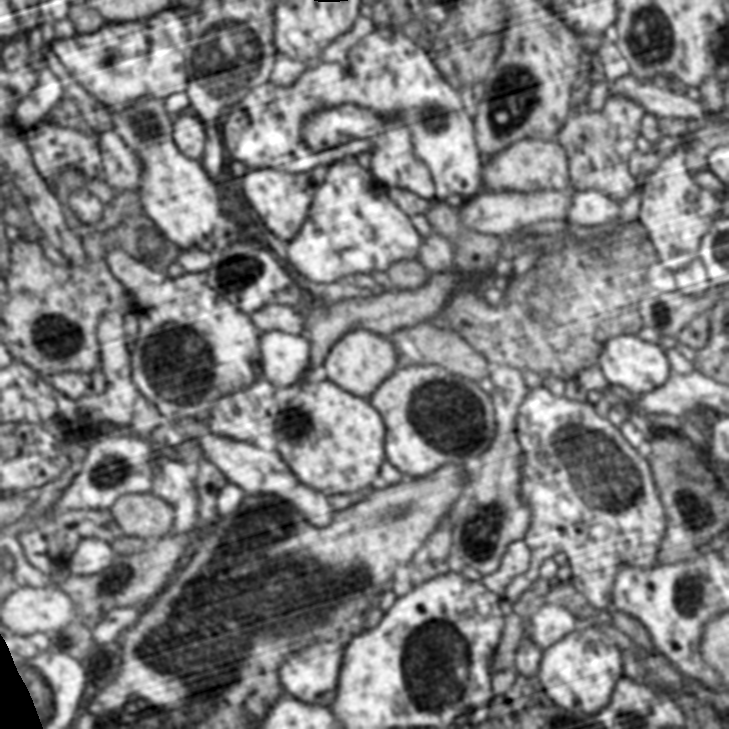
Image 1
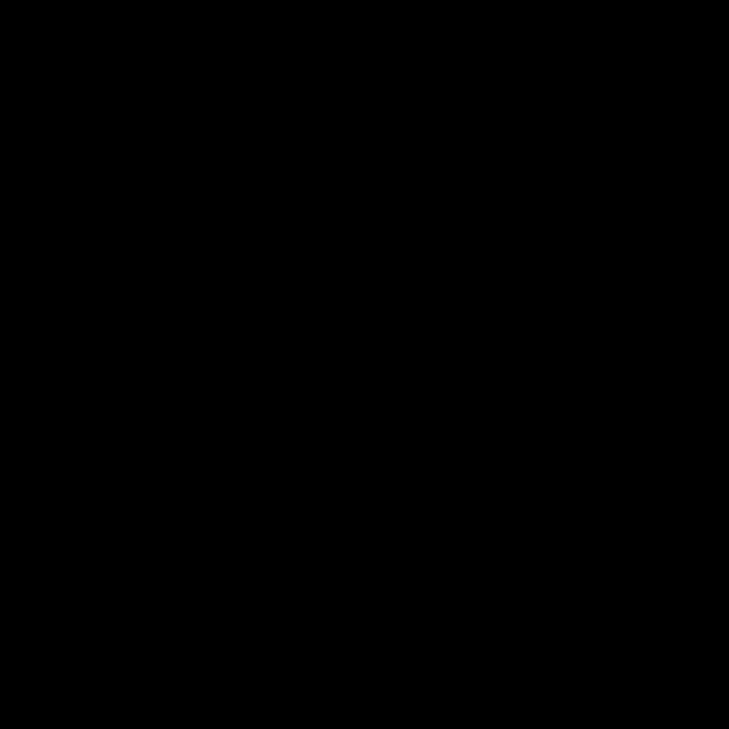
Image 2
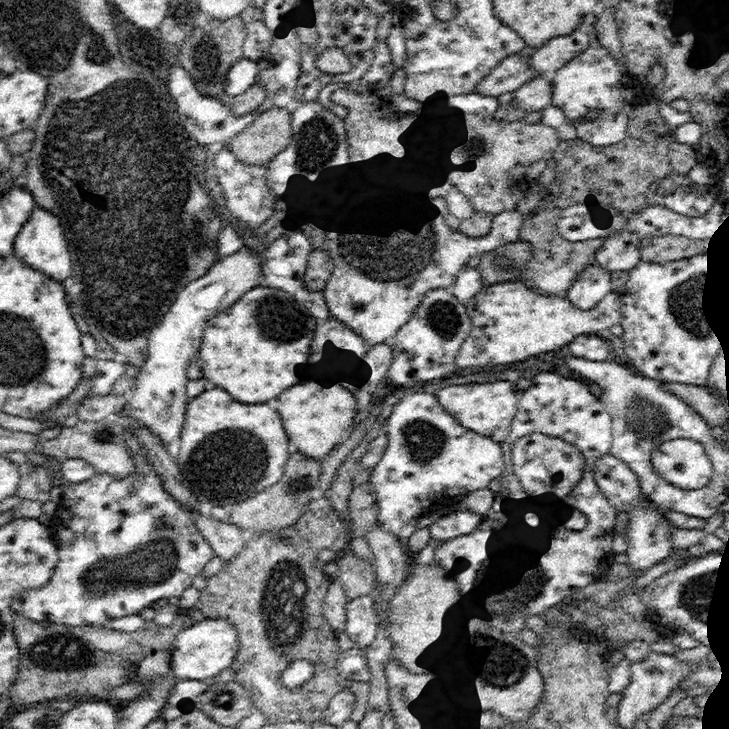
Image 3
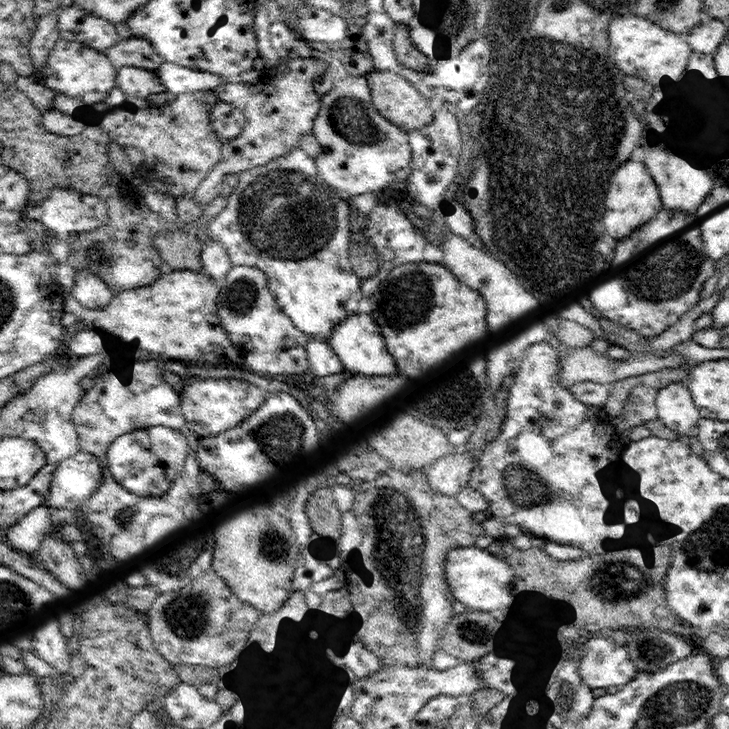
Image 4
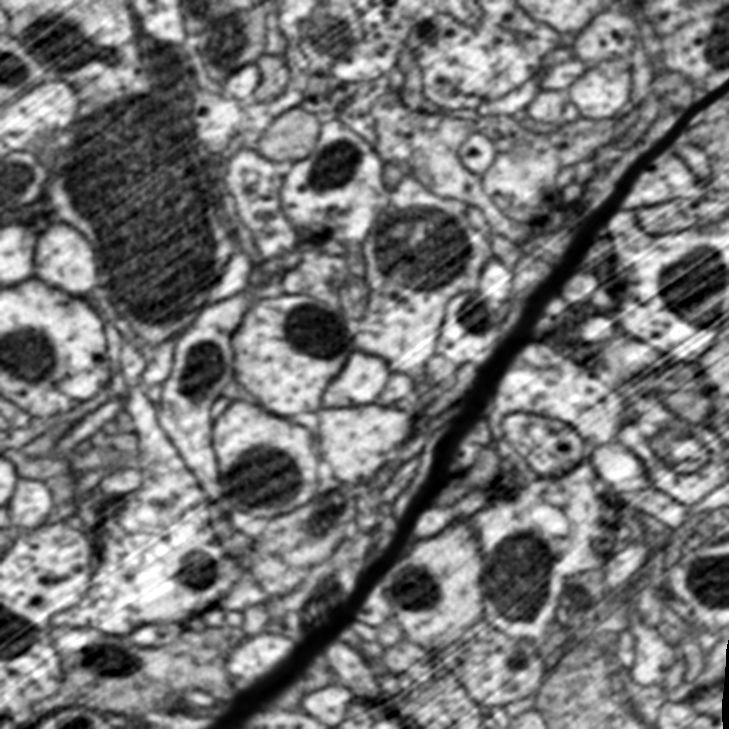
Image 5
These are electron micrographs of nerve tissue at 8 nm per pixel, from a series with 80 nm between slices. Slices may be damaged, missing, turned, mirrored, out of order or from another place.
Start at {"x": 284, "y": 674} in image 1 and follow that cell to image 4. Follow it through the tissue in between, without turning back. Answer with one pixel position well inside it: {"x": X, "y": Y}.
{"x": 633, "y": 198}

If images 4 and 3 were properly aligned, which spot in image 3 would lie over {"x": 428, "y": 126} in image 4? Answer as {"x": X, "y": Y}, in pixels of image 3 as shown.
{"x": 238, "y": 159}

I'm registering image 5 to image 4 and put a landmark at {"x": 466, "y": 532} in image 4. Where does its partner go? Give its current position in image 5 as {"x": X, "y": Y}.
{"x": 265, "y": 622}

